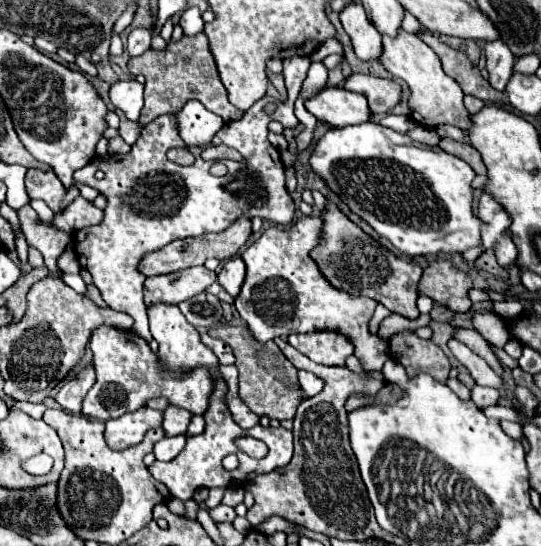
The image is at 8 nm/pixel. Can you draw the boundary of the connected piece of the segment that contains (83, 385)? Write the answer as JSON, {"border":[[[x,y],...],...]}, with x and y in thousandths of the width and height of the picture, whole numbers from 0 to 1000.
{"border":[[[163,668],[155,672],[133,698],[118,701],[107,720],[100,723],[100,731],[111,738],[111,745],[126,756],[140,756],[148,760],[148,749],[152,749],[152,731],[159,723],[159,716],[174,705],[174,672]]]}

